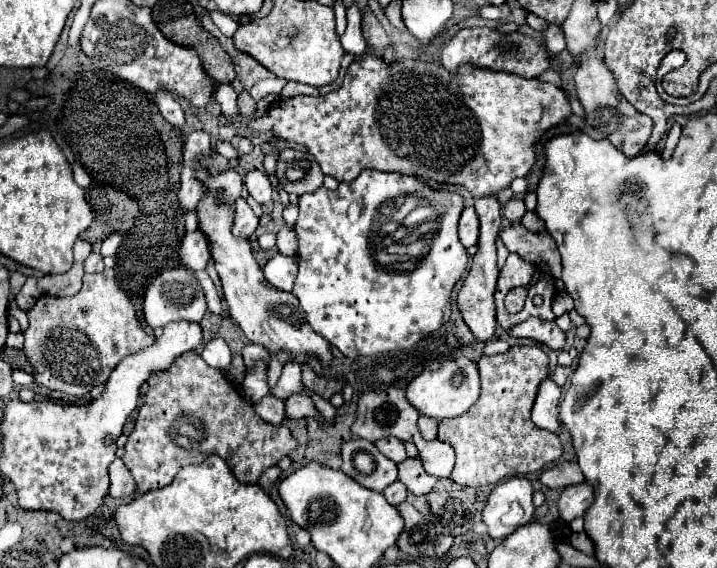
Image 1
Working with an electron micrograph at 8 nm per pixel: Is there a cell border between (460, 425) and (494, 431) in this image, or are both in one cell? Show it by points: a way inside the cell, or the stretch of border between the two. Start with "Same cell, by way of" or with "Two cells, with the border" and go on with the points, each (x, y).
Same cell, by way of (477, 421)

